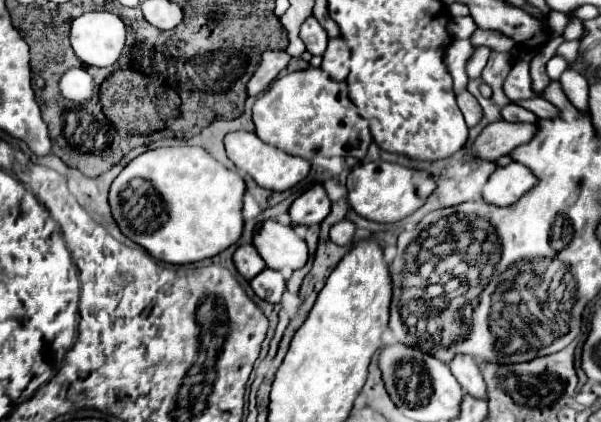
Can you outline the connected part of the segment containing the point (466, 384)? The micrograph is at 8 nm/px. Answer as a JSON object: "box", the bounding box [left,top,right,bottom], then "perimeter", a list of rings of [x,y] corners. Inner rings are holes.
{"box":[449,356,487,400],"perimeter":[[[455,356],[455,360],[449,364],[453,376],[457,378],[457,382],[461,384],[461,388],[469,394],[469,396],[477,396],[479,400],[487,400],[485,398],[485,380],[481,376],[479,364],[471,358],[471,356]]]}

